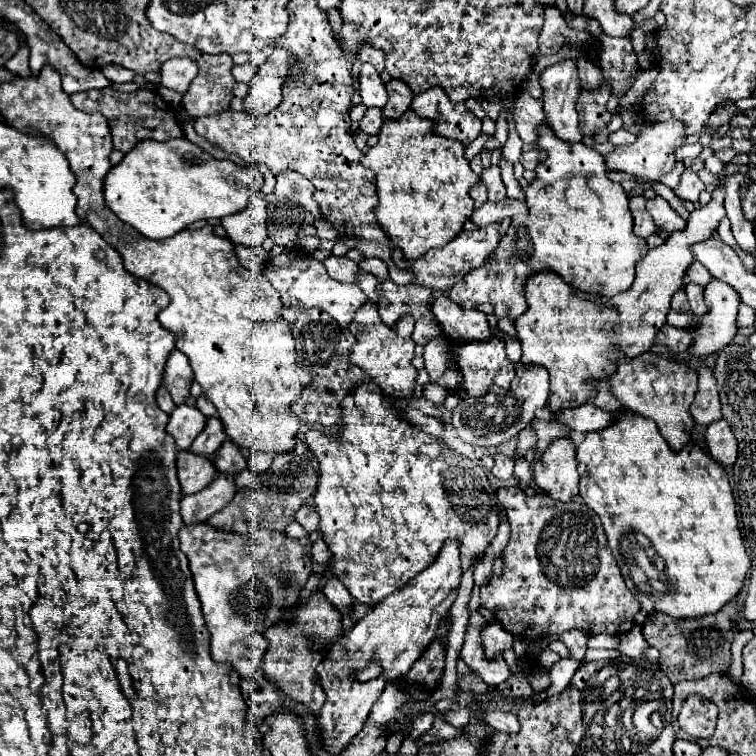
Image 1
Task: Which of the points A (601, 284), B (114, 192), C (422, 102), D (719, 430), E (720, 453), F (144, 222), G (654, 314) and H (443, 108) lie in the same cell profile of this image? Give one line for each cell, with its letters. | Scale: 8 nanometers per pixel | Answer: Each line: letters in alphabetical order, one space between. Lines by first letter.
A
B F
C H
D E
G

